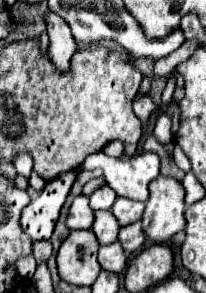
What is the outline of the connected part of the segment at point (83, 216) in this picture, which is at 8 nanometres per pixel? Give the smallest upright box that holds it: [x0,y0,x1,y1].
[66,194,94,230]

